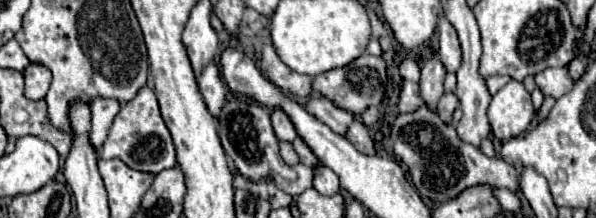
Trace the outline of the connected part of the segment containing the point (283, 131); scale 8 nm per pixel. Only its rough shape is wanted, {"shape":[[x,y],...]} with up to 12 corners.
{"shape":[[280,108],[272,110],[272,128],[278,140],[292,142],[296,128]]}

